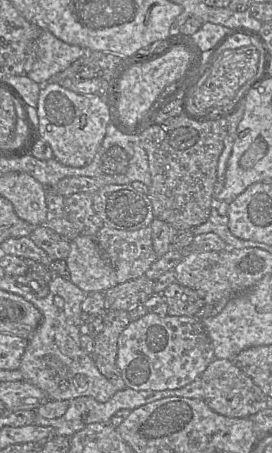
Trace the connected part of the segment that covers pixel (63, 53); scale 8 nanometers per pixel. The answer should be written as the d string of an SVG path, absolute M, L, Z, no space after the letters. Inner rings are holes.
M42 31L37 42L37 62L27 76L44 85L85 54L83 47L65 43L51 32Z

